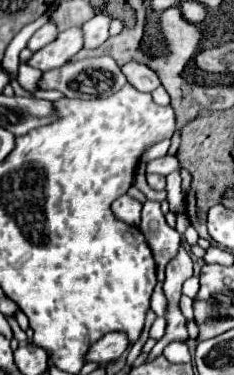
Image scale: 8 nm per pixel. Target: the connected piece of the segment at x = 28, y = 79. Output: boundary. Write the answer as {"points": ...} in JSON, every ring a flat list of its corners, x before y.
{"points":[[21,64,21,66,19,66,19,76,17,76,17,80,19,80,19,84,21,84,23,90,27,90,29,94,33,94,33,96,37,96,37,98,45,98,45,100,53,100,53,102,59,100,59,98,63,98,63,94,61,94,59,90,43,90,43,88,39,86,41,76,43,76,41,70,35,70,35,68,27,66,27,64]]}

